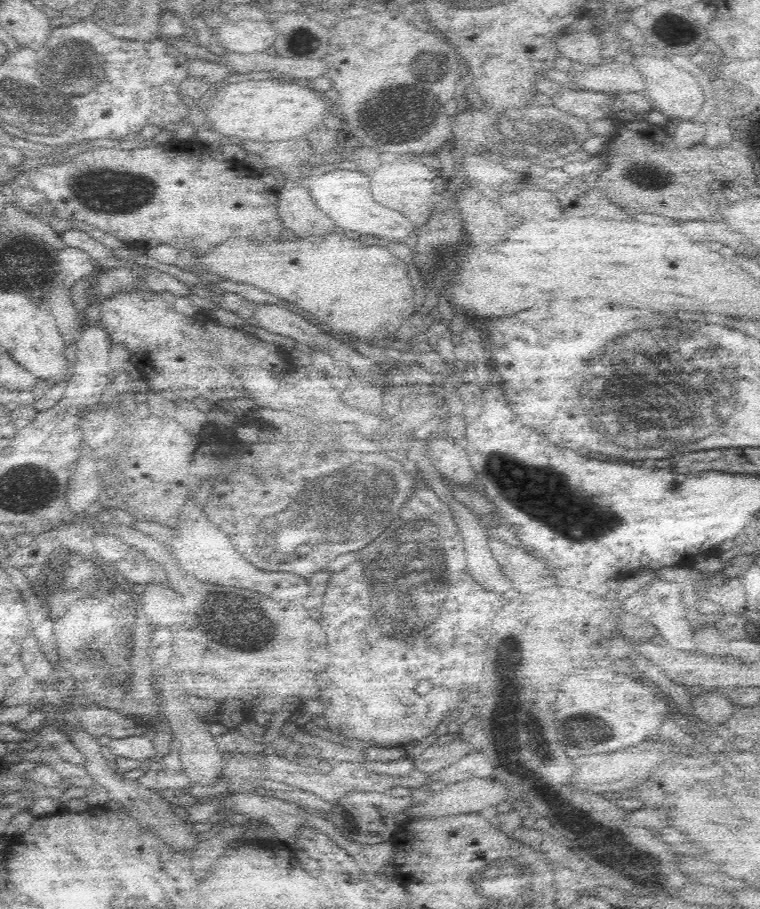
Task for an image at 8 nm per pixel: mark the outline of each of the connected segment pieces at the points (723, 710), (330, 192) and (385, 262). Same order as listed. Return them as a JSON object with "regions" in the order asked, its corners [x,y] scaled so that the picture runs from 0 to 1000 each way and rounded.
{"regions":[[[[951,759],[918,765],[913,770],[913,785],[937,799],[949,799],[966,785],[967,777]]],[[[441,185],[426,189],[424,193],[409,196],[405,213],[411,217],[413,224],[432,240],[439,243],[441,249],[447,249],[453,253],[474,255],[474,257],[487,257],[497,262],[518,262],[518,264],[534,264],[542,260],[542,246],[526,238],[518,231],[508,231],[505,227],[497,227],[489,216],[487,216],[487,202],[479,191],[455,187],[453,185]]],[[[447,257],[357,267],[334,267],[326,263],[307,262],[267,281],[257,293],[267,299],[295,304],[313,312],[332,312],[337,317],[345,317],[371,330],[386,332],[395,343],[414,349],[420,356],[430,355],[437,363],[457,363],[458,367],[471,367],[474,372],[492,372],[516,365],[543,341],[543,317],[541,306],[537,306],[537,293],[532,293],[532,288],[526,288],[505,271],[479,271],[476,266],[461,264]]]]}

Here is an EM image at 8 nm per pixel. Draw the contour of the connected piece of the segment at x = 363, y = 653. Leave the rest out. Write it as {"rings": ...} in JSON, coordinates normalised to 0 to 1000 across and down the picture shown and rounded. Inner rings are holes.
{"rings":[[[558,528],[555,530],[550,530],[550,535],[547,535],[547,539],[545,539],[545,543],[539,543],[538,550],[530,556],[529,563],[526,563],[526,570],[521,572],[521,574],[516,574],[513,579],[511,579],[511,583],[505,583],[505,587],[500,587],[500,592],[495,592],[487,601],[482,601],[482,612],[476,609],[479,604],[474,608],[474,615],[467,616],[466,618],[458,620],[446,629],[437,629],[434,638],[432,638],[433,642],[429,645],[429,651],[426,651],[426,658],[424,658],[424,669],[421,669],[421,689],[424,689],[424,693],[429,695],[429,706],[432,706],[432,719],[434,719],[434,730],[429,733],[429,735],[434,735],[434,737],[429,737],[429,741],[426,741],[426,746],[421,748],[421,763],[418,763],[418,770],[422,773],[422,780],[420,785],[425,790],[447,790],[447,794],[453,794],[453,799],[463,799],[463,812],[467,817],[470,815],[482,816],[482,818],[487,818],[487,821],[500,821],[500,822],[528,822],[534,818],[539,818],[541,816],[553,816],[553,814],[558,814],[562,810],[566,810],[571,803],[574,803],[582,794],[584,794],[584,790],[592,785],[592,783],[597,783],[600,781],[600,777],[608,772],[608,770],[613,770],[616,768],[616,763],[624,759],[624,755],[629,752],[629,746],[632,746],[632,735],[637,733],[637,730],[632,730],[634,728],[634,724],[637,724],[637,715],[639,715],[639,719],[642,719],[642,689],[647,686],[647,680],[658,673],[659,669],[663,669],[664,660],[663,655],[659,651],[650,651],[649,649],[637,649],[624,635],[616,628],[616,618],[614,611],[612,609],[612,598],[609,595],[609,590],[607,589],[604,576],[600,576],[597,573],[597,562],[592,560],[589,554],[586,554],[561,532],[558,532]],[[550,581],[558,581],[558,594],[555,594],[555,598],[550,596]]]}

